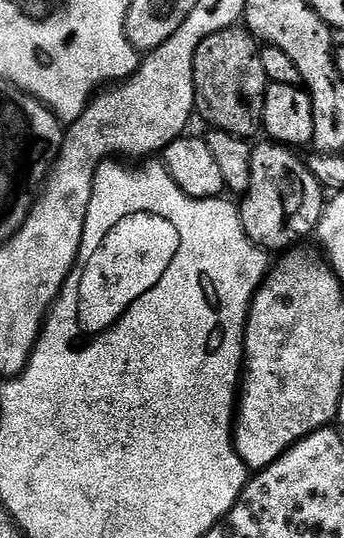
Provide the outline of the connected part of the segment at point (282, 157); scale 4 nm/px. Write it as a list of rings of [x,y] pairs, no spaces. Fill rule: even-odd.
[[[264,142],[256,145],[251,154],[251,184],[240,197],[239,211],[243,230],[251,242],[260,248],[289,250],[296,240],[312,237],[327,203],[326,189],[322,188],[308,163],[300,160],[294,149],[283,144]]]

